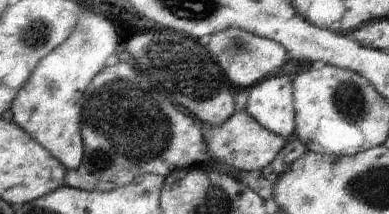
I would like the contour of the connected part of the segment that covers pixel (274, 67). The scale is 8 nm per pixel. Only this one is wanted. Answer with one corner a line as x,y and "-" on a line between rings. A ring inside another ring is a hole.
229,28
213,34
205,49
211,56
216,57
215,63
223,69
235,90
248,89
261,80
277,74
286,63
287,52
282,45
239,28
-
236,54
240,54
240,58
232,59

